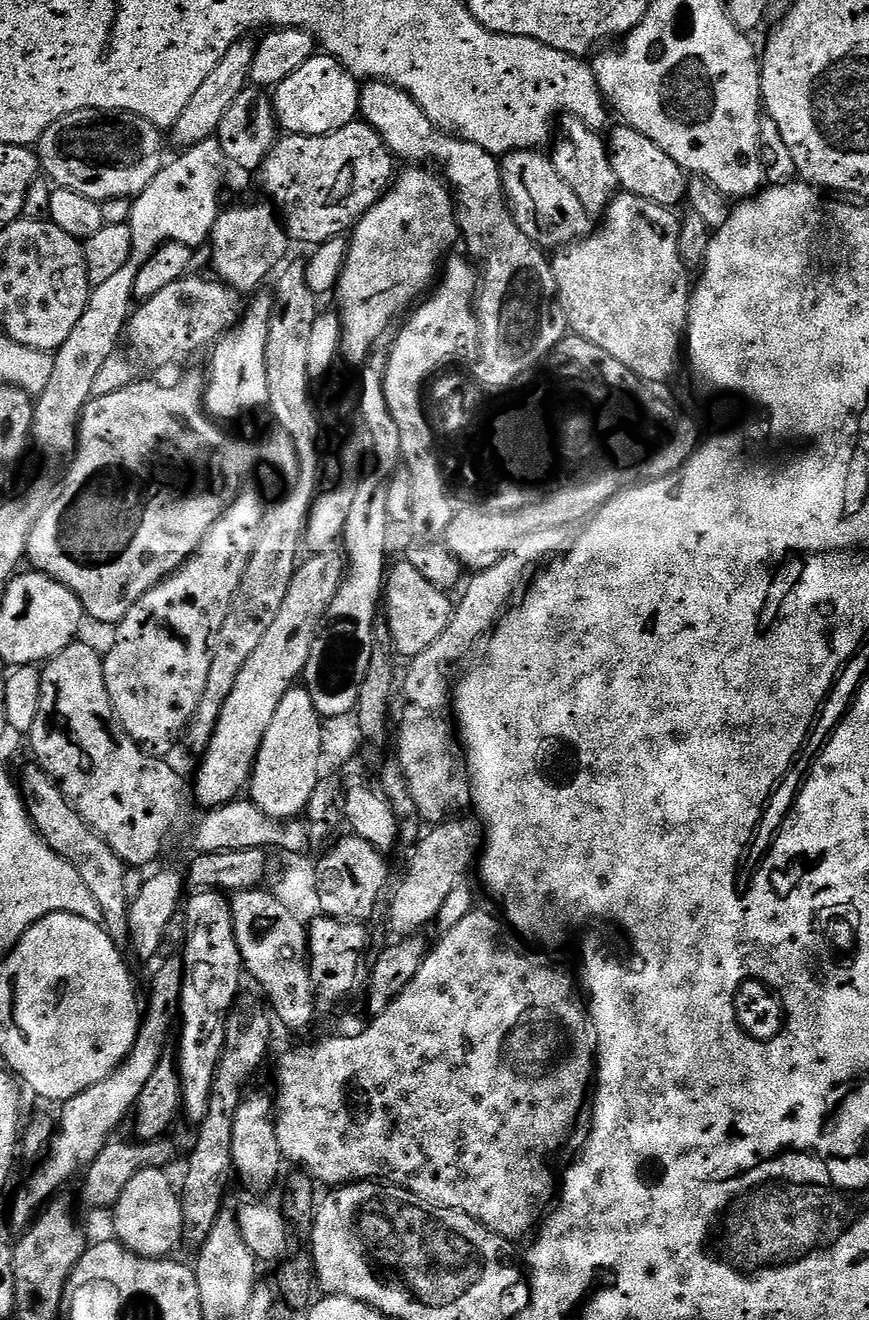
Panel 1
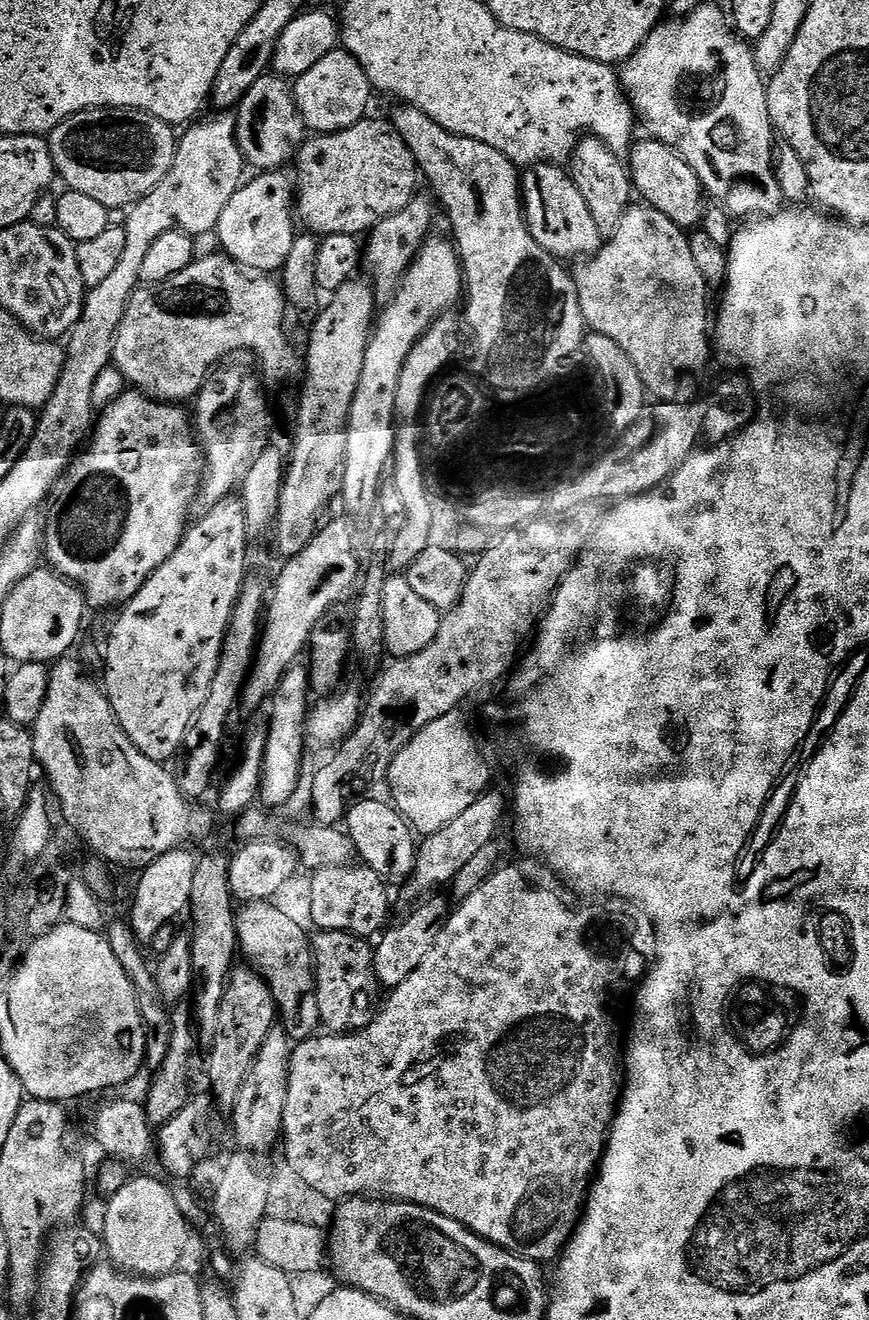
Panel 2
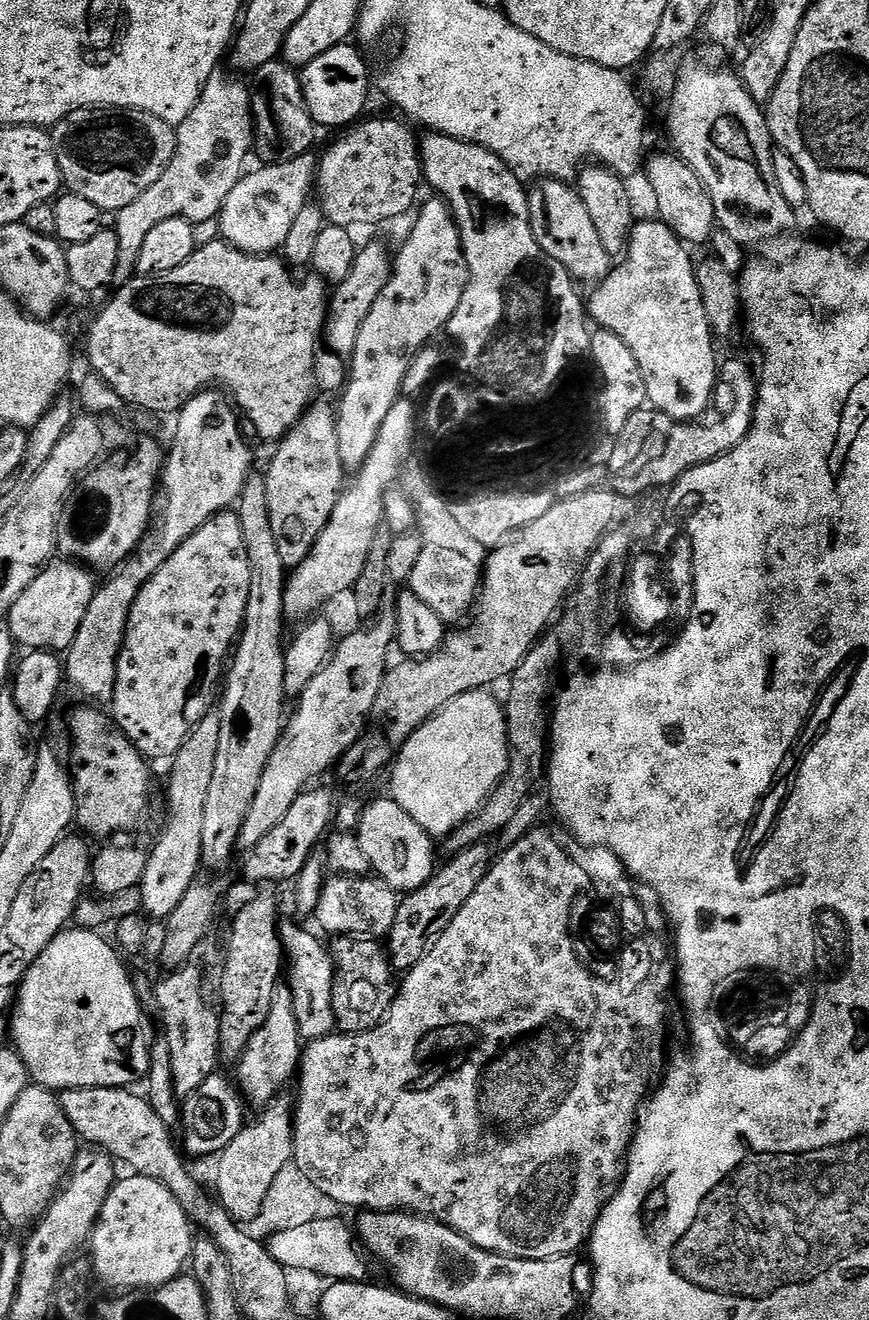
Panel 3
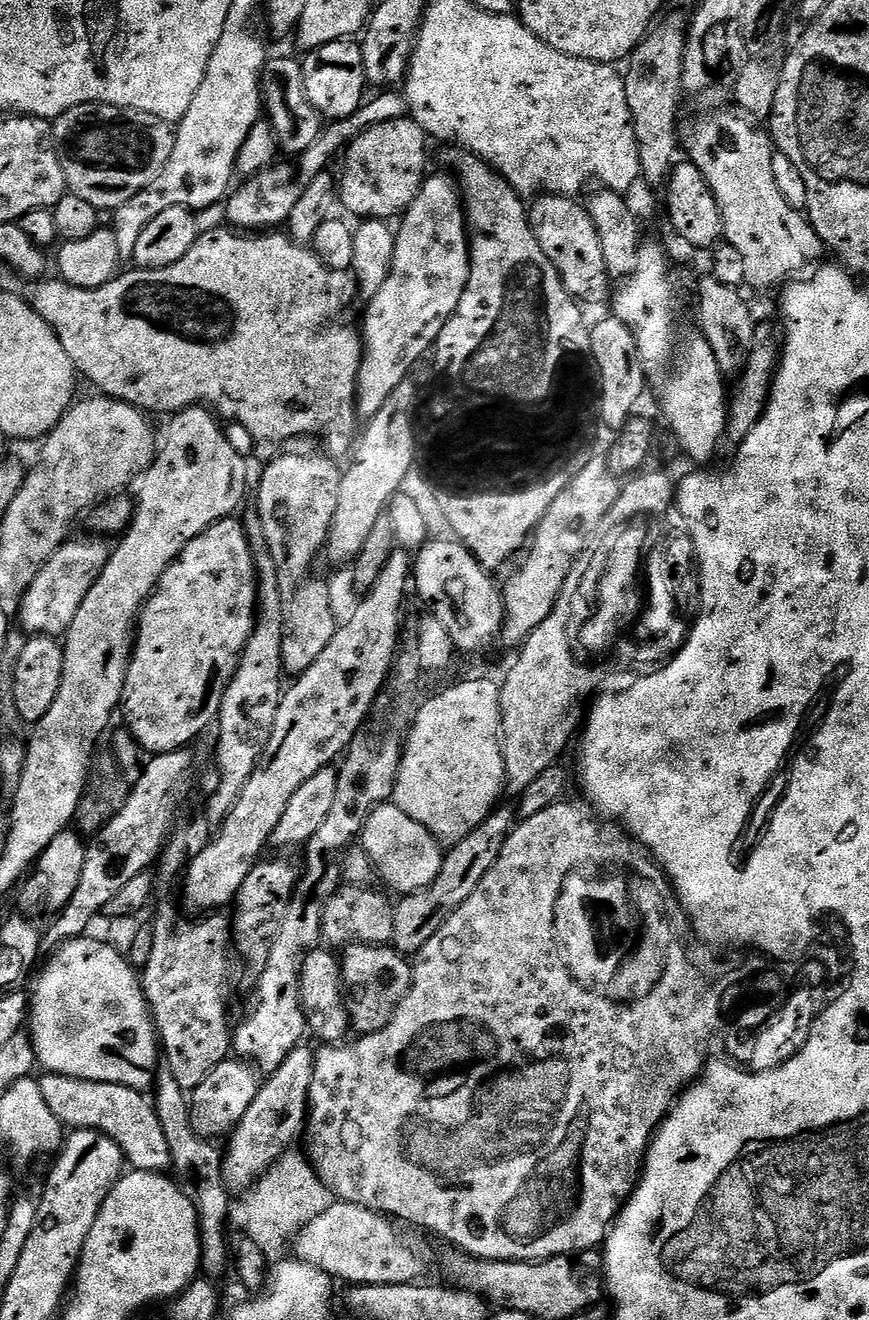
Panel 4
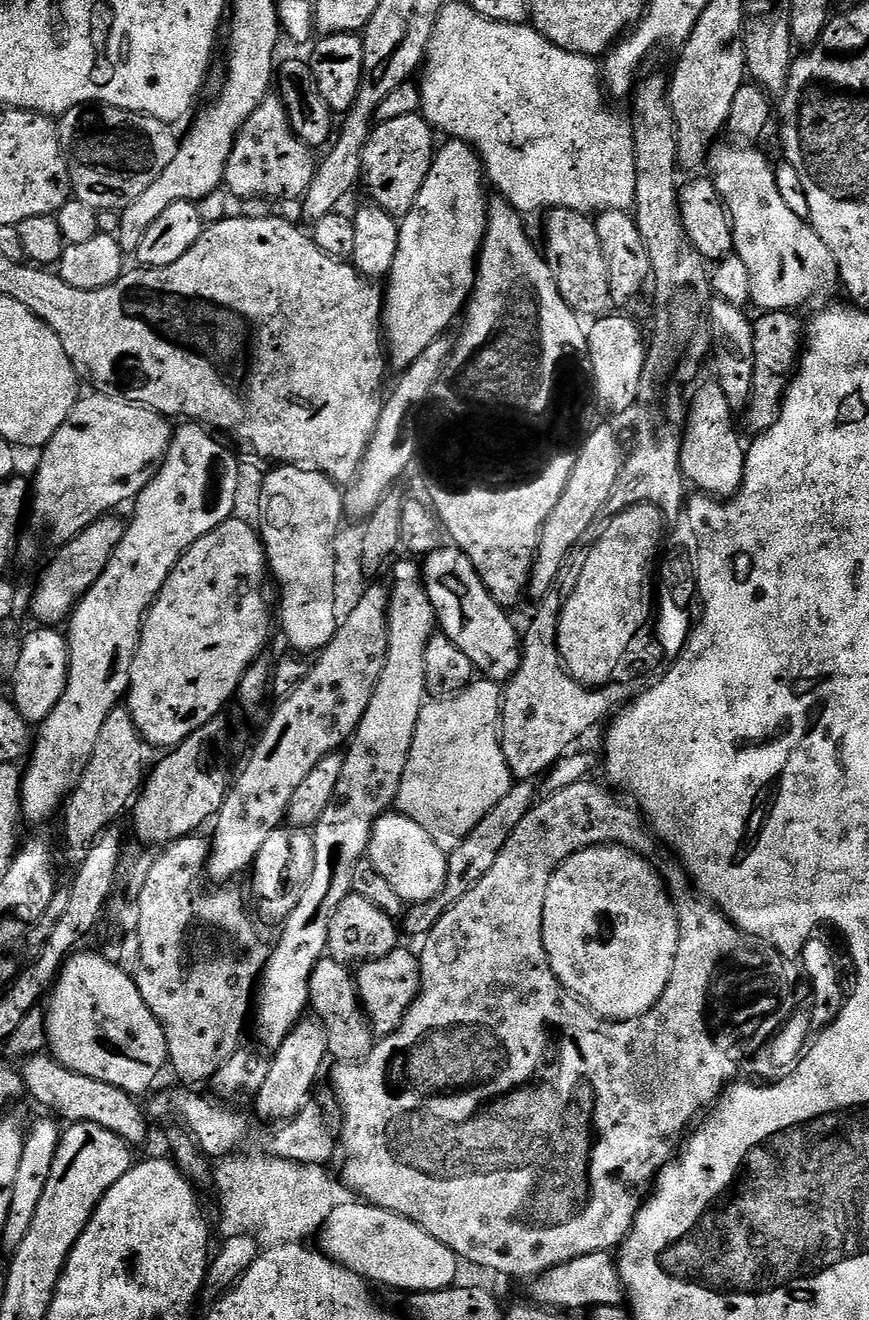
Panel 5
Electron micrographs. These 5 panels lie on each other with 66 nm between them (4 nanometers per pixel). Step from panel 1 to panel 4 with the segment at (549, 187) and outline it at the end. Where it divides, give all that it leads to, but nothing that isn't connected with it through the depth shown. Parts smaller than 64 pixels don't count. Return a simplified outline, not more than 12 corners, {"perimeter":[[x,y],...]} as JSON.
{"perimeter":[[541,195],[532,233],[577,301],[610,277],[587,207]]}

